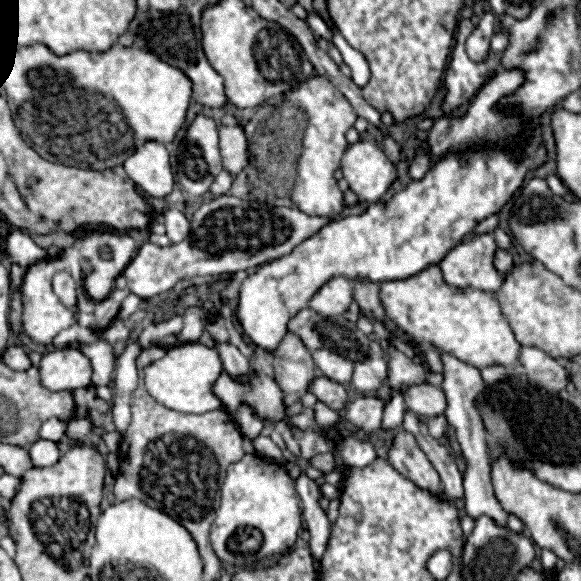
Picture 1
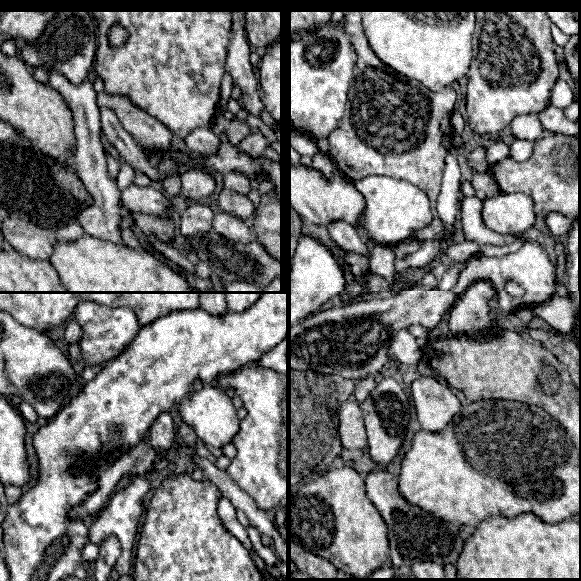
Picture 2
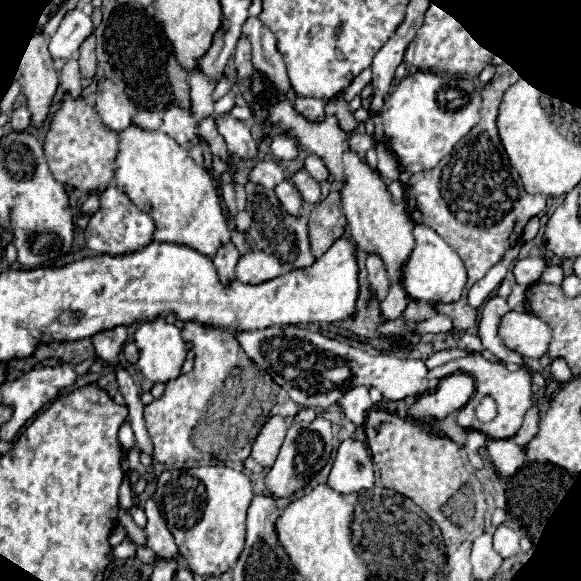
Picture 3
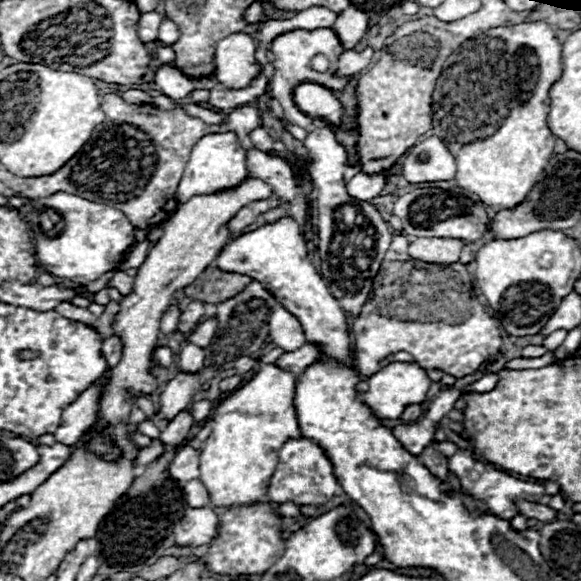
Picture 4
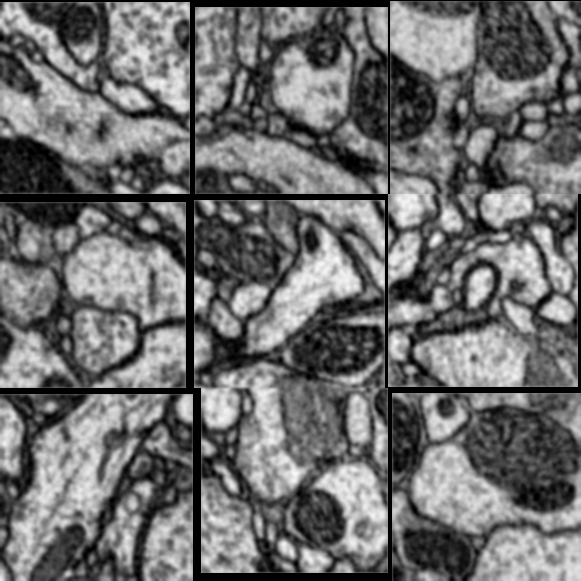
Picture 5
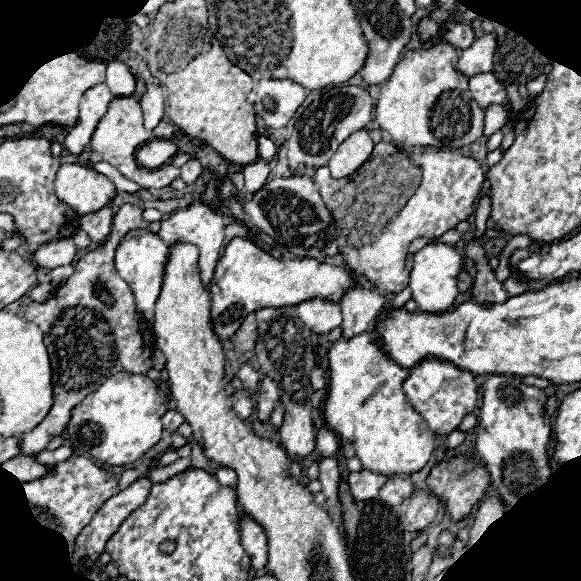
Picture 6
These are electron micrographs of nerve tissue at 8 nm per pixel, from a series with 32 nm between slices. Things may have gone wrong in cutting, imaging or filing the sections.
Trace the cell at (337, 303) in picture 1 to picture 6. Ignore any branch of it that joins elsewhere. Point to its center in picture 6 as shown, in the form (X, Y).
(321, 315)

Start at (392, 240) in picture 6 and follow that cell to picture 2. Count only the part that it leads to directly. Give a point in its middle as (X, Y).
(255, 469)

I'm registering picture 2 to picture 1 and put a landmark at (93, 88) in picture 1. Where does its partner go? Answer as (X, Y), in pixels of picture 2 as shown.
(494, 481)

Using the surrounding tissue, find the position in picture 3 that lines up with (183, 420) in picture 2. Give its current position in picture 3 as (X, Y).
(136, 342)

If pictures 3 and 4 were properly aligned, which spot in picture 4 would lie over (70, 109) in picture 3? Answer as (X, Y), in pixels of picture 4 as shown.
(214, 566)

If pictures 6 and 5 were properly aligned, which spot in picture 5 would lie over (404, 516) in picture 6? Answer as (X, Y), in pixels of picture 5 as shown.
(40, 229)

